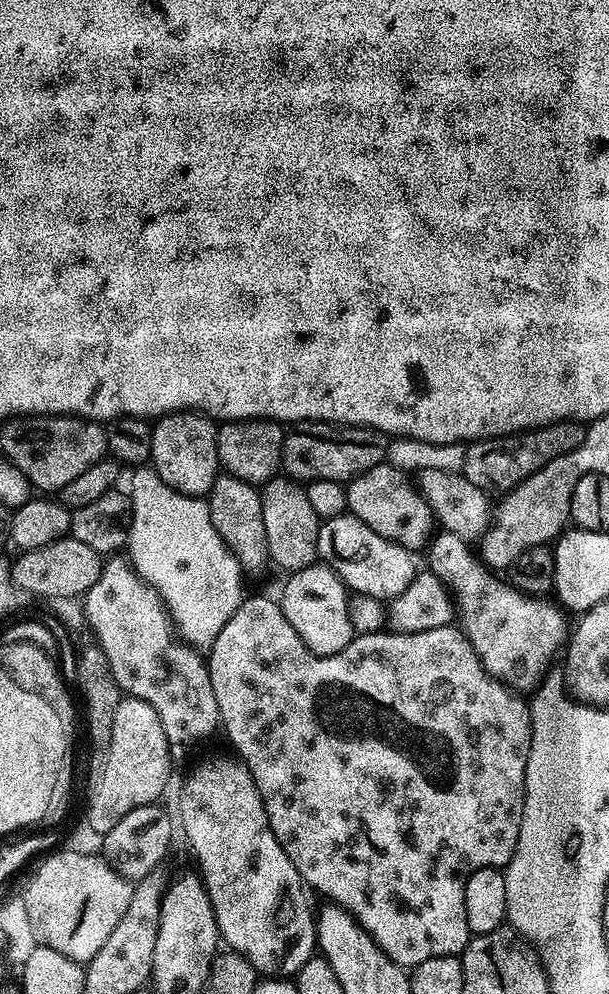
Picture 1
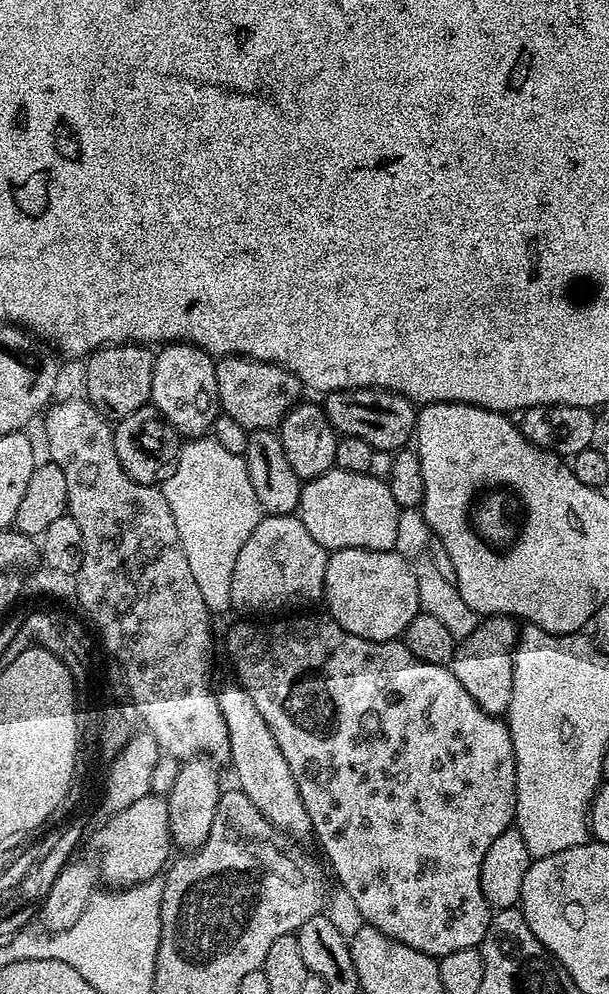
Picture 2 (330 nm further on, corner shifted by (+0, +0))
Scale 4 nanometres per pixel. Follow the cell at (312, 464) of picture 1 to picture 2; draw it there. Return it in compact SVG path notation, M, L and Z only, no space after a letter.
M353 386L344 392L329 392L323 397L322 407L326 418L340 436L362 438L373 450L397 453L409 447L416 431L417 405L407 396L387 392L385 388Z

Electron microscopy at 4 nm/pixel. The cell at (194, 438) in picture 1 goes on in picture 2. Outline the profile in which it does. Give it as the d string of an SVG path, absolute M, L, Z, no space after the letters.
M179 342L163 345L155 358L151 403L181 437L207 437L217 416L221 415L216 360L209 352L203 352L198 344Z

